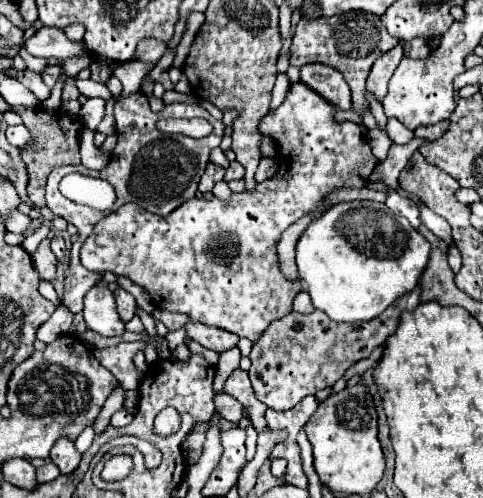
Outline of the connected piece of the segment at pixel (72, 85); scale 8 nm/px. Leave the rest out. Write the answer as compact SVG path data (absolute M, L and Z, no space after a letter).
M68 77L64 81L64 89L62 89L62 101L68 101L68 99L78 99L80 97L80 91L76 87L76 77Z

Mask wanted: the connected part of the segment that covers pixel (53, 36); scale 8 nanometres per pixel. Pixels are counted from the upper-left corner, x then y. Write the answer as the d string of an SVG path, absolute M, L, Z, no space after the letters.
M42 27L24 41L24 49L34 57L56 57L68 59L74 55L88 55L84 43L68 41L62 29Z

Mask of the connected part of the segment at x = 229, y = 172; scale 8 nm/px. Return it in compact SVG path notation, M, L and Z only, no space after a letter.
M232 161L230 163L230 167L226 169L226 175L224 175L224 181L238 181L238 179L242 179L244 177L244 169L242 169L242 165L238 163L238 161Z

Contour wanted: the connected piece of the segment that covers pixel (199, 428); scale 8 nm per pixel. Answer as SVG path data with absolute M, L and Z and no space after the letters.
M209 423L198 424L195 429L187 436L182 445L183 452L189 465L196 464L203 452L205 436L209 430Z

